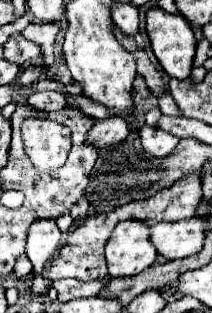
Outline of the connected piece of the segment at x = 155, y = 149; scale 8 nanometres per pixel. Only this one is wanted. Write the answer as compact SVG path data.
M143 126L139 130L139 136L141 136L141 144L143 144L145 152L149 152L155 158L169 156L179 142L173 134L165 132L161 128L153 128L153 126Z

